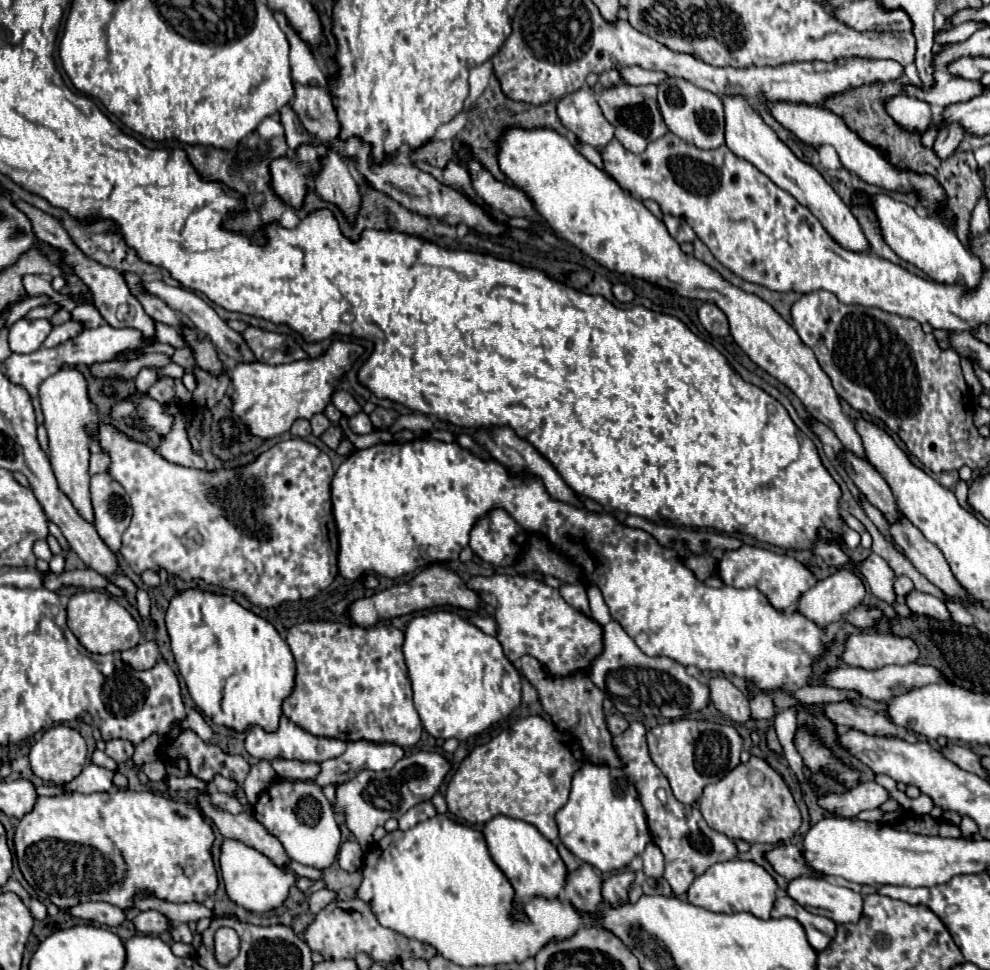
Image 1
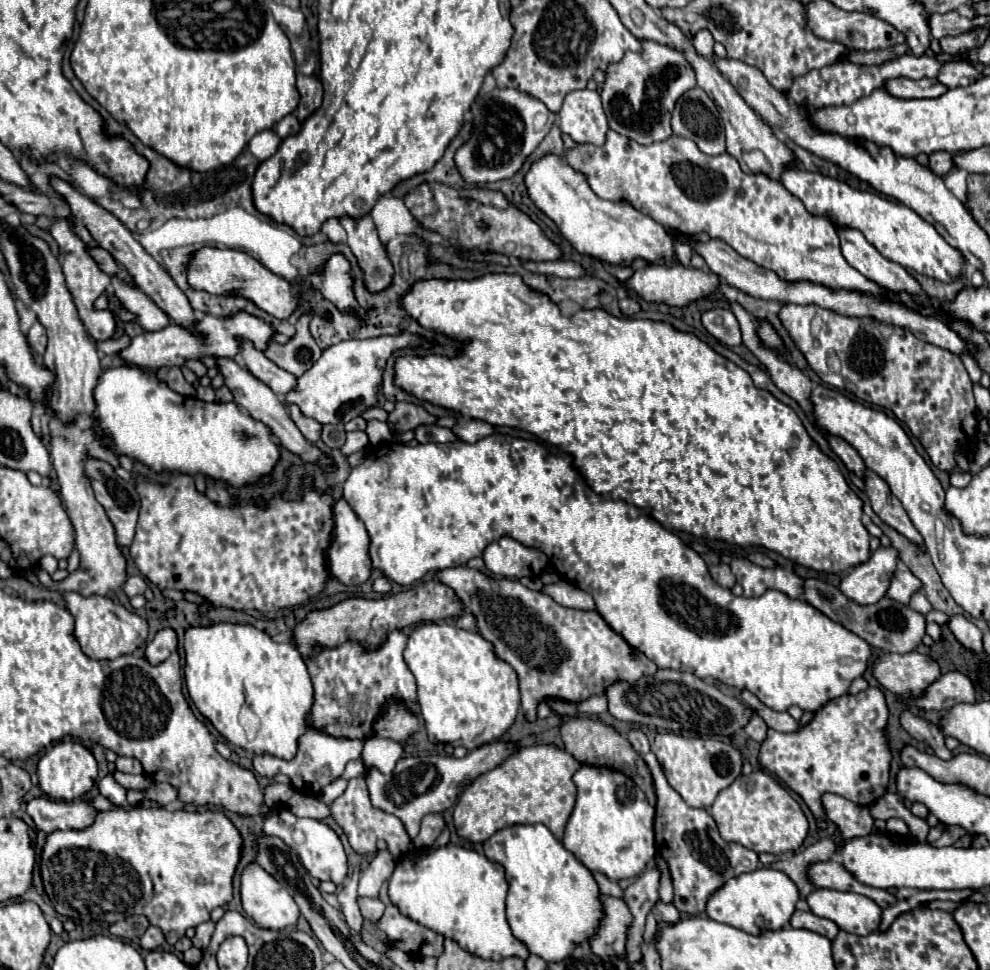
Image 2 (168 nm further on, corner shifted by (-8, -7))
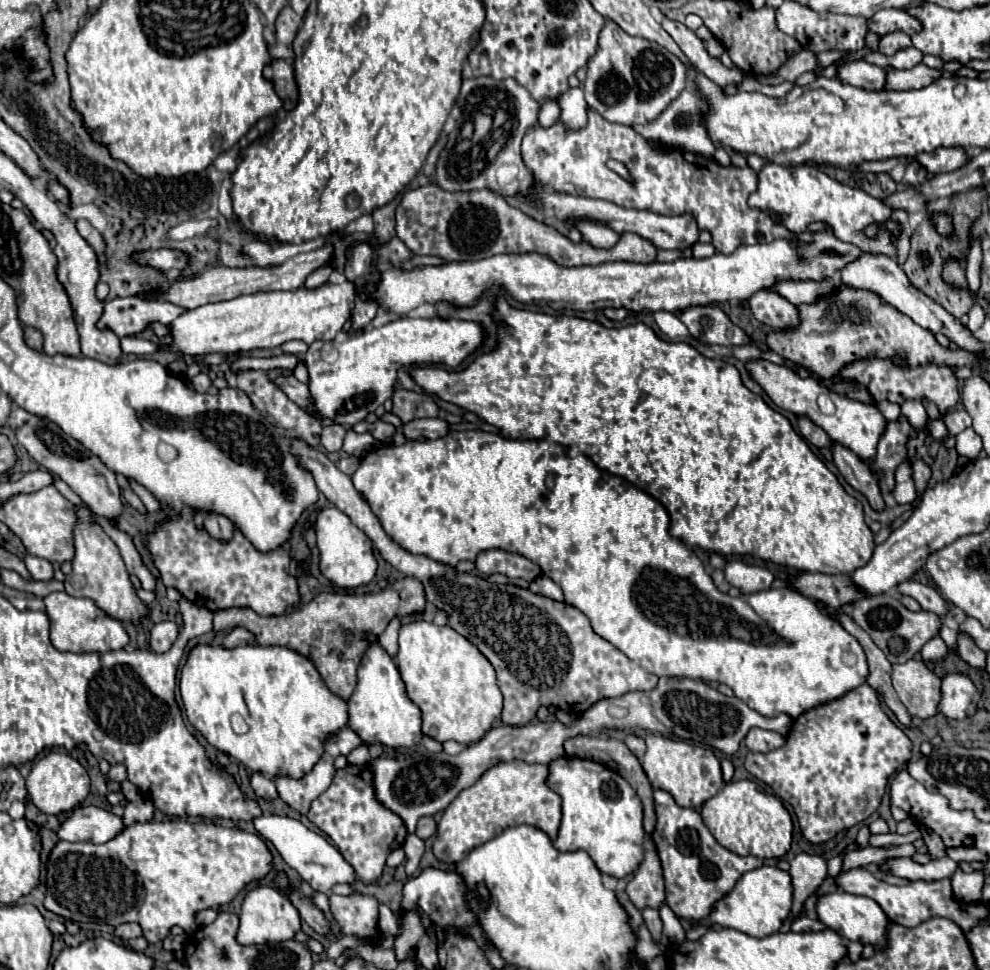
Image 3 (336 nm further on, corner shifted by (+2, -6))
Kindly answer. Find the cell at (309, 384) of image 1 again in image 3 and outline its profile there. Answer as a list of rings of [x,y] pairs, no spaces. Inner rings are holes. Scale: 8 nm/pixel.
[[[398,318],[382,328],[372,328],[372,330],[362,330],[360,334],[338,334],[338,338],[328,340],[328,342],[314,342],[310,344],[306,352],[306,368],[308,368],[308,388],[310,396],[314,400],[312,414],[318,418],[330,418],[338,420],[338,424],[350,428],[352,424],[364,420],[370,412],[376,412],[378,406],[384,404],[386,398],[390,398],[394,384],[396,384],[396,370],[400,366],[412,366],[412,364],[446,364],[456,368],[470,352],[478,348],[482,342],[482,330],[476,322],[464,322],[464,320],[428,320],[428,318]]]

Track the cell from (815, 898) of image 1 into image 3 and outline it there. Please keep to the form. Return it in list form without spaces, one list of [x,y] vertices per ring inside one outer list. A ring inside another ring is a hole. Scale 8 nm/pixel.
[[[830,892],[818,898],[816,902],[816,914],[818,920],[824,922],[830,930],[838,932],[846,940],[858,940],[862,944],[876,944],[876,948],[882,948],[886,942],[886,924],[888,918],[882,912],[882,908],[866,896],[856,896],[848,892]]]

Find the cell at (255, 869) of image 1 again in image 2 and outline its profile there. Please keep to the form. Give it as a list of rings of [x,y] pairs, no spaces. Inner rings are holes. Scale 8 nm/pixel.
[[[256,863],[244,869],[240,893],[244,911],[262,929],[280,931],[296,925],[300,917],[298,905],[292,895]]]

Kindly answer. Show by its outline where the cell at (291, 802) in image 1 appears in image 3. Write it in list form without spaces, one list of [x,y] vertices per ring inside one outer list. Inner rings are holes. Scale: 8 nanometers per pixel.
[[[258,816],[254,820],[254,828],[262,838],[274,844],[284,862],[294,868],[302,876],[302,880],[306,880],[316,892],[328,892],[334,884],[350,884],[354,880],[354,870],[342,858],[342,854],[332,844],[328,844],[324,836],[306,828],[300,820],[288,816]]]

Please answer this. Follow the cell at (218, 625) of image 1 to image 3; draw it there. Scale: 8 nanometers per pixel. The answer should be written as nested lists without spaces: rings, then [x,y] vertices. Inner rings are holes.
[[[196,644],[188,652],[186,664],[182,666],[180,696],[190,724],[212,746],[234,756],[244,766],[268,776],[286,774],[292,778],[302,778],[322,756],[324,738],[348,724],[348,704],[326,690],[326,684],[318,678],[314,664],[306,656],[284,646],[244,644],[228,650],[224,646]],[[236,712],[242,714],[250,726],[250,730],[242,736],[234,734],[230,726],[230,716]]]

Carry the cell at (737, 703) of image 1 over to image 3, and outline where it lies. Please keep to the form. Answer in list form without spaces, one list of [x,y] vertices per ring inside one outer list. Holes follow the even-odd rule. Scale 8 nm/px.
[[[752,728],[746,738],[744,744],[748,746],[748,750],[752,752],[766,752],[766,750],[774,750],[778,746],[782,746],[786,740],[782,734],[778,732],[770,732],[770,730],[762,730],[762,728]]]

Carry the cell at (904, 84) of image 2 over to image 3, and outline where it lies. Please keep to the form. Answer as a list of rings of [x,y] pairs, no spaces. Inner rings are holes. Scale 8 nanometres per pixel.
[[[848,62],[840,68],[838,78],[846,84],[864,88],[864,90],[884,90],[886,88],[886,70],[868,64],[868,62]]]

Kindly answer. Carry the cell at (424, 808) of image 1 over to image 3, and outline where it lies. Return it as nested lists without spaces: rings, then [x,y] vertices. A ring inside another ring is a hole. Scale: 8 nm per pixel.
[[[420,818],[418,820],[418,828],[416,828],[416,836],[418,838],[422,838],[422,840],[426,840],[426,838],[430,838],[432,834],[436,832],[436,822],[434,822],[434,818]]]

